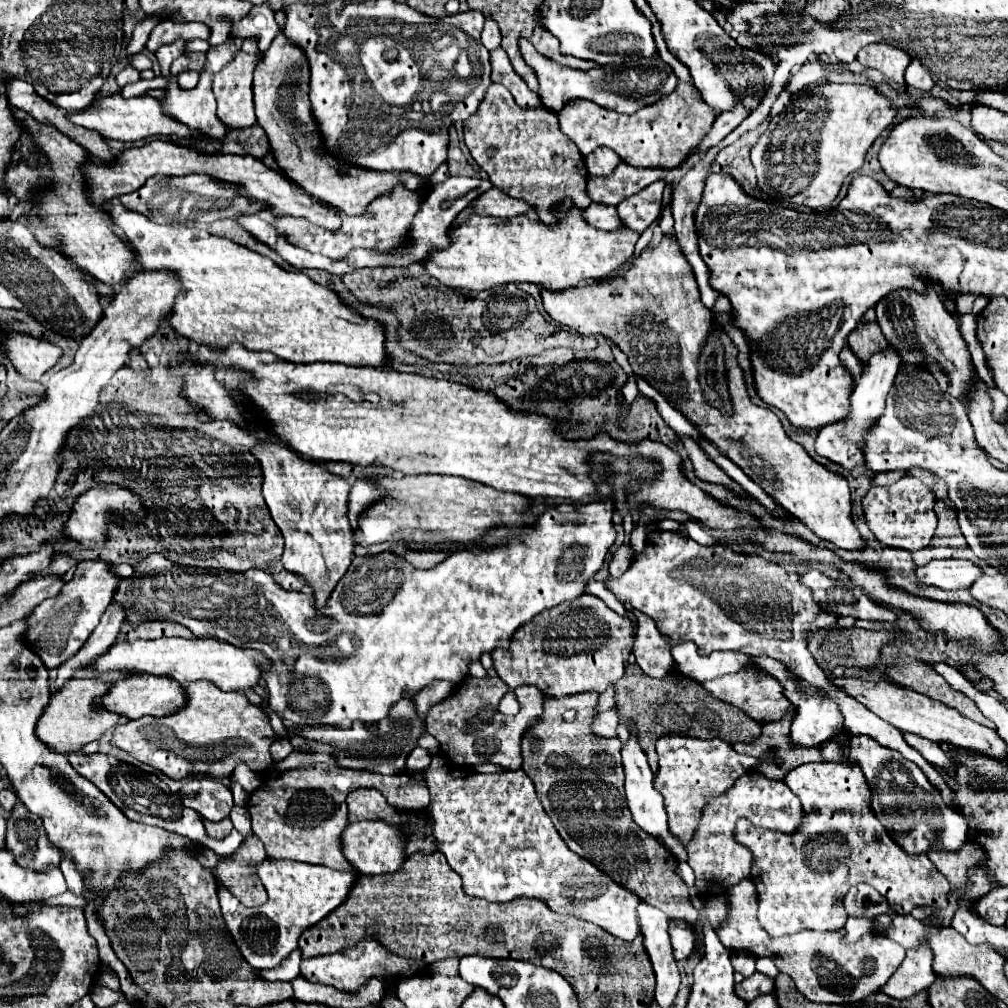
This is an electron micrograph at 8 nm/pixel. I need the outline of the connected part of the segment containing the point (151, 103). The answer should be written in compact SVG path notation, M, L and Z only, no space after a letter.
M115 93L111 97L95 99L91 103L91 107L85 111L67 113L67 119L81 125L81 127L97 131L105 139L117 139L117 141L131 141L133 143L133 141L141 141L147 137L169 137L169 135L175 135L177 139L187 137L187 127L179 127L179 123L171 123L171 119L167 119L167 115L161 113L159 101L149 95L125 99L119 93Z

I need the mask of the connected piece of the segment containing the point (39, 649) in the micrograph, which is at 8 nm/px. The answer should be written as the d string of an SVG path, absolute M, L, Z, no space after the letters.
M103 559L81 561L73 573L73 579L59 591L59 595L43 601L25 617L27 621L25 641L31 643L33 651L41 657L47 669L57 669L61 663L65 663L81 649L91 631L97 627L99 617L113 601L119 581L121 577L117 577L117 573L107 561Z

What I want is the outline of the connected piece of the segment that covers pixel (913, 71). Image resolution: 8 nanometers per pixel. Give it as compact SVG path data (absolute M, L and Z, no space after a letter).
M917 57L911 59L911 63L909 63L907 71L905 71L905 81L907 81L907 85L915 87L921 93L929 93L931 87L935 85L929 71L923 69L923 65L921 65L921 61Z

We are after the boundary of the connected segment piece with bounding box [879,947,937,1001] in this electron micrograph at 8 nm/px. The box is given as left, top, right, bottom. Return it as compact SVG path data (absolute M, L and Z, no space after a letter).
M921 947L915 951L907 951L905 961L879 991L903 1001L923 989L929 989L935 979L937 977L931 971L931 951L927 951L927 947Z

